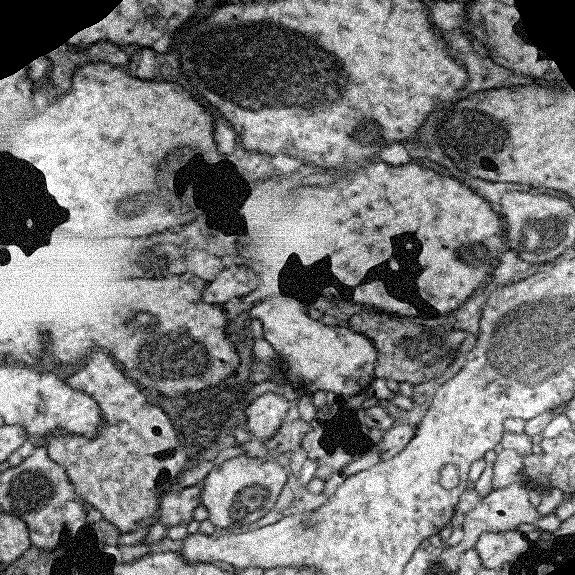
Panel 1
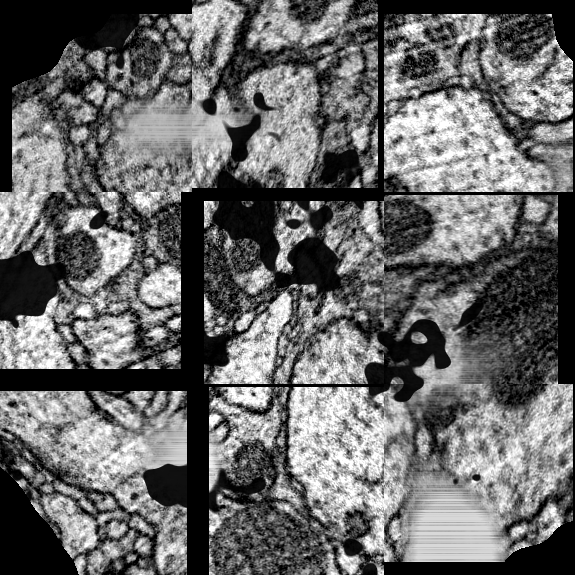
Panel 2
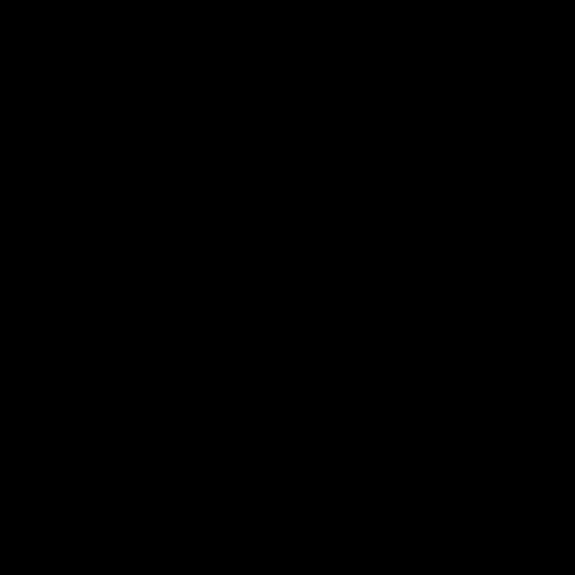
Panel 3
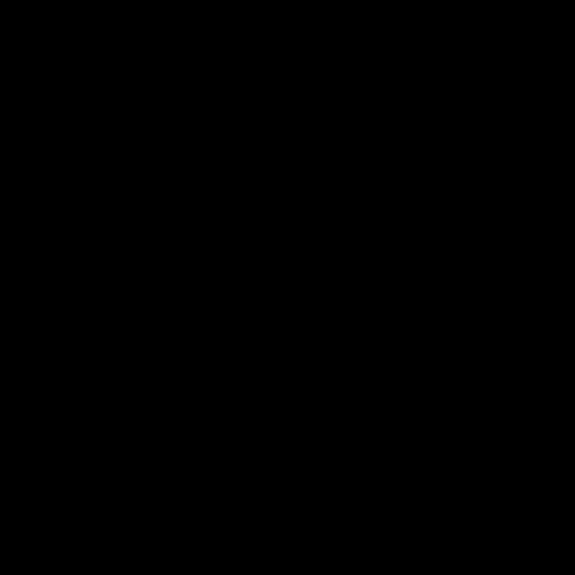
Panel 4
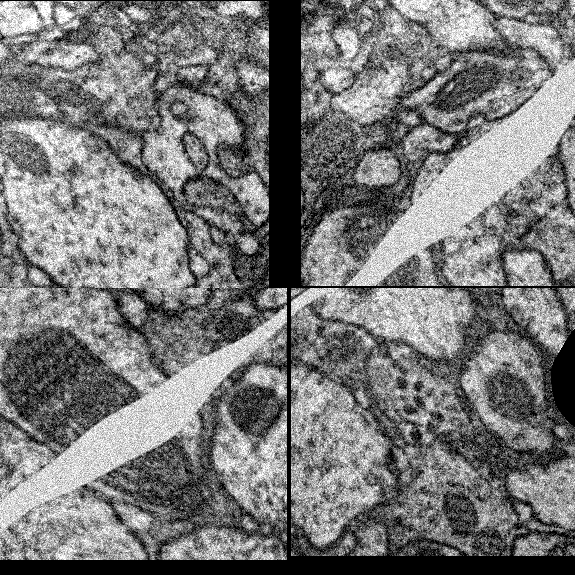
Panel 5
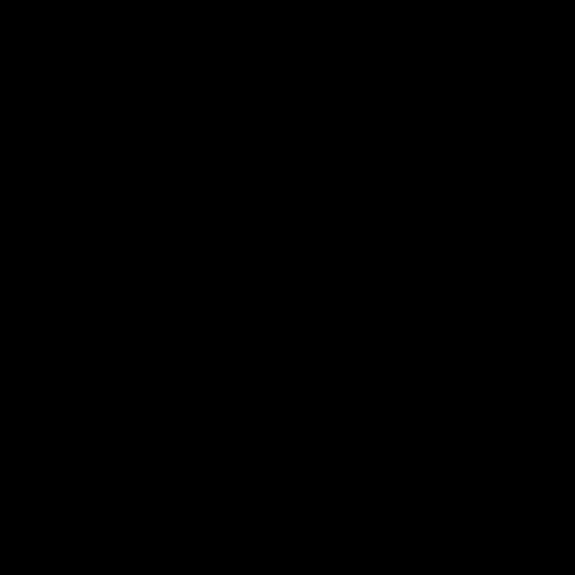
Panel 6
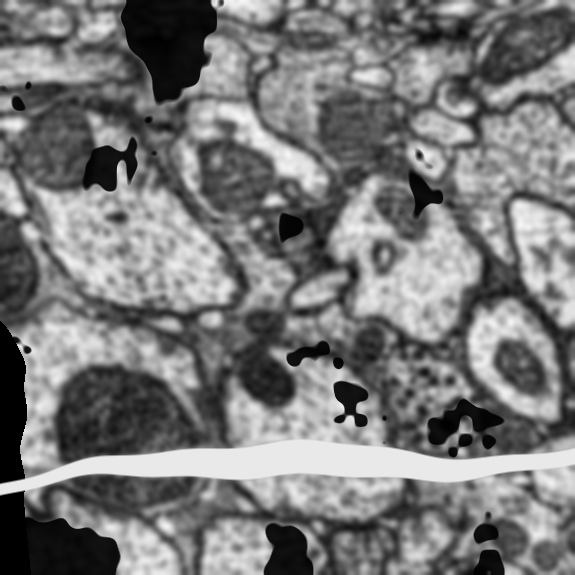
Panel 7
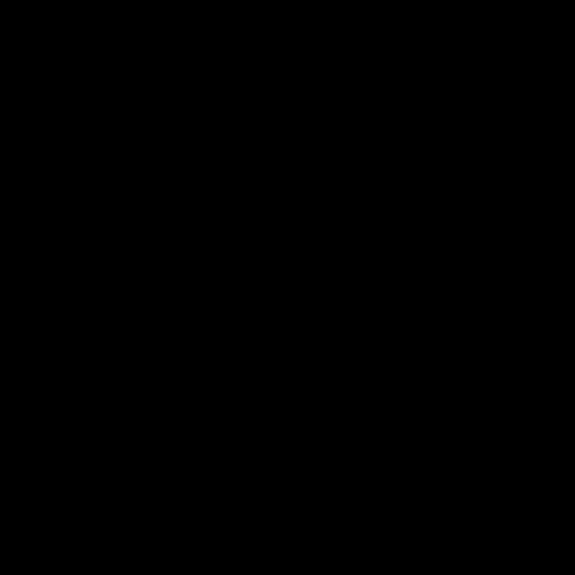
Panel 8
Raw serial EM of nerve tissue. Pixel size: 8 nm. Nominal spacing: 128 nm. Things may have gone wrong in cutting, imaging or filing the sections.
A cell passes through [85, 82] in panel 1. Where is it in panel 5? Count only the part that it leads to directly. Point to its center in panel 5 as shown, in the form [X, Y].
[295, 447]

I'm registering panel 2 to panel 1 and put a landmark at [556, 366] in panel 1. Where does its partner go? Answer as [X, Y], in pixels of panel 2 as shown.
[229, 572]

